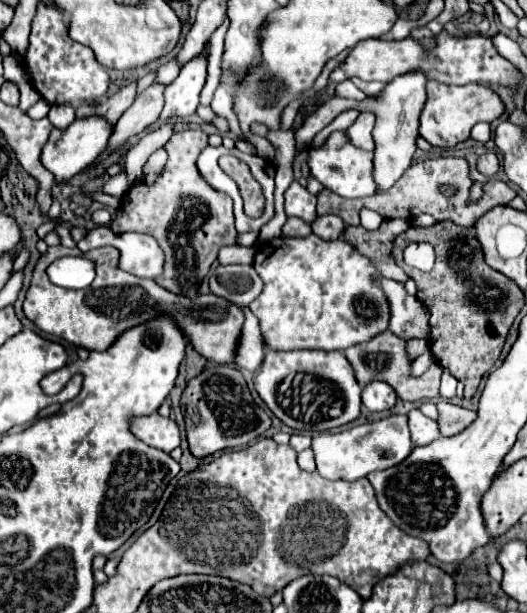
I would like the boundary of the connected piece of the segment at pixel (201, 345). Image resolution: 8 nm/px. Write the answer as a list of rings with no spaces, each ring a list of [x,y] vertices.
[[[62,245],[48,247],[48,253],[40,257],[34,269],[24,299],[24,313],[40,331],[56,335],[88,351],[106,351],[110,343],[114,343],[114,339],[122,335],[122,331],[148,323],[158,315],[170,315],[178,323],[178,329],[188,337],[196,353],[214,363],[232,363],[234,349],[244,323],[244,313],[240,311],[238,305],[222,297],[216,297],[212,293],[198,295],[196,299],[180,297],[166,291],[152,279],[138,279],[136,275],[130,275],[118,267],[118,249],[114,247],[94,249],[96,279],[88,289],[82,291],[64,289],[50,283],[46,275],[48,265],[64,255],[82,255],[82,253],[76,247],[74,249],[66,249]]]

